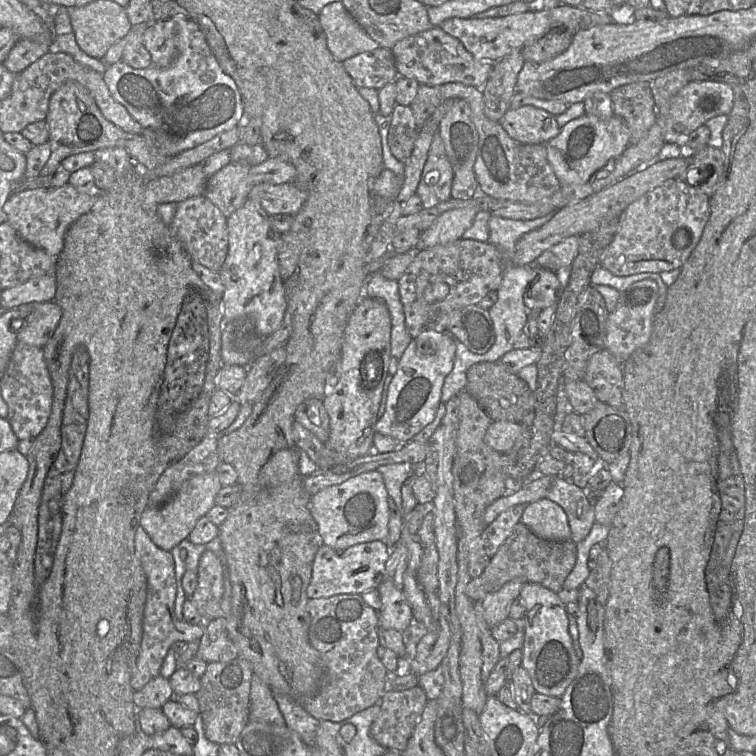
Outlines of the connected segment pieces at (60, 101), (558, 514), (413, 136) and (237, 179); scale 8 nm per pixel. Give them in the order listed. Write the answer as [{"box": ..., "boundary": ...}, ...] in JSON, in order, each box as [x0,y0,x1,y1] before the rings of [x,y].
[{"box":[40,81,169,177],"boundary":[[[75,81],[65,83],[51,95],[45,122],[48,128],[50,156],[40,171],[40,176],[43,177],[54,171],[68,156],[81,152],[94,153],[102,148],[124,148],[143,171],[153,171],[169,158],[162,155],[144,136],[125,132],[106,120],[89,90]]]},{"box":[521,498,571,540],"boundary":[[[548,498],[527,504],[521,522],[545,540],[571,540],[571,530],[564,509]]]},{"box":[388,104,419,164],"boundary":[[[396,104],[388,132],[388,145],[399,161],[404,164],[408,161],[419,134],[411,106]]]},{"box":[204,161,253,218],"boundary":[[[231,161],[219,171],[208,178],[204,195],[228,218],[233,212],[241,208],[248,200],[250,190],[253,188],[249,180],[251,165]]]}]

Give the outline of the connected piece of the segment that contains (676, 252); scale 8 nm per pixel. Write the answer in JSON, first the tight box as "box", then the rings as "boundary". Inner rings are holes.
{"box":[600,179,710,276],"boundary":[[[670,179],[631,203],[621,215],[619,228],[600,257],[600,266],[616,276],[662,273],[680,269],[698,245],[710,216],[710,196],[679,179]]]}

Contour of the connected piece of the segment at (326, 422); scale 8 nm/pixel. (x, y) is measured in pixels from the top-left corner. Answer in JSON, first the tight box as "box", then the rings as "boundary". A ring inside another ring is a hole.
{"box":[295,398,330,444],"boundary":[[[309,398],[296,409],[295,420],[326,444],[330,435],[330,419],[321,399]]]}

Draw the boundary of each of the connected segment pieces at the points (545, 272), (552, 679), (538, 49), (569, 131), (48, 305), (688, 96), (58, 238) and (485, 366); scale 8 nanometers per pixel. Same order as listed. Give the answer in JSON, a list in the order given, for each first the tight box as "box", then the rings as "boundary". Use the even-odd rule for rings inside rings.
[{"box":[523,268,561,310],"boundary":[[[538,268],[537,274],[526,286],[523,300],[527,310],[545,309],[556,305],[561,284],[556,273],[545,268]]]},{"box":[520,583,580,698],"boundary":[[[524,583],[520,598],[526,608],[522,666],[537,693],[560,698],[577,675],[580,664],[569,633],[566,604],[557,593],[538,583]]]},{"box":[522,30,572,63],"boundary":[[[552,30],[522,49],[524,60],[540,63],[553,59],[568,49],[572,37],[566,30]]]},{"box":[546,113,630,185],"boundary":[[[585,113],[568,122],[557,136],[546,144],[547,159],[561,185],[584,184],[620,156],[630,143],[630,130],[621,118],[614,115],[608,119],[601,119]]]},{"box":[16,300,62,348],"boundary":[[[54,300],[26,304],[32,304],[32,310],[16,331],[17,340],[42,348],[52,337],[62,316],[62,309]]]},{"box":[662,81,734,144],"boundary":[[[690,81],[671,100],[668,114],[662,118],[665,143],[683,144],[688,136],[708,120],[728,115],[734,104],[734,93],[726,83],[716,81]]]},{"box":[3,184,100,257],"boundary":[[[70,184],[57,188],[38,188],[14,193],[3,205],[7,221],[18,235],[36,248],[58,257],[67,229],[94,205],[100,192],[80,192]]]},{"box":[466,361,535,421],"boundary":[[[500,361],[473,364],[467,371],[466,390],[493,421],[521,421],[534,411],[535,398],[528,384]]]}]

